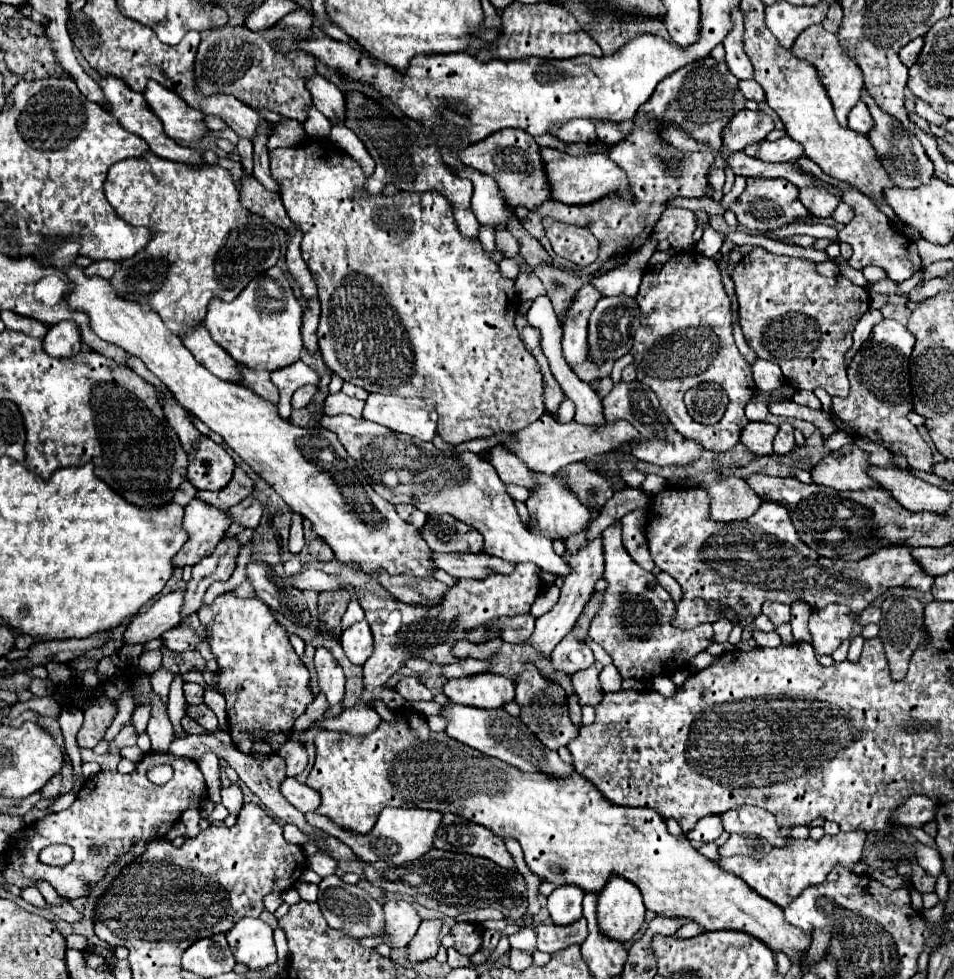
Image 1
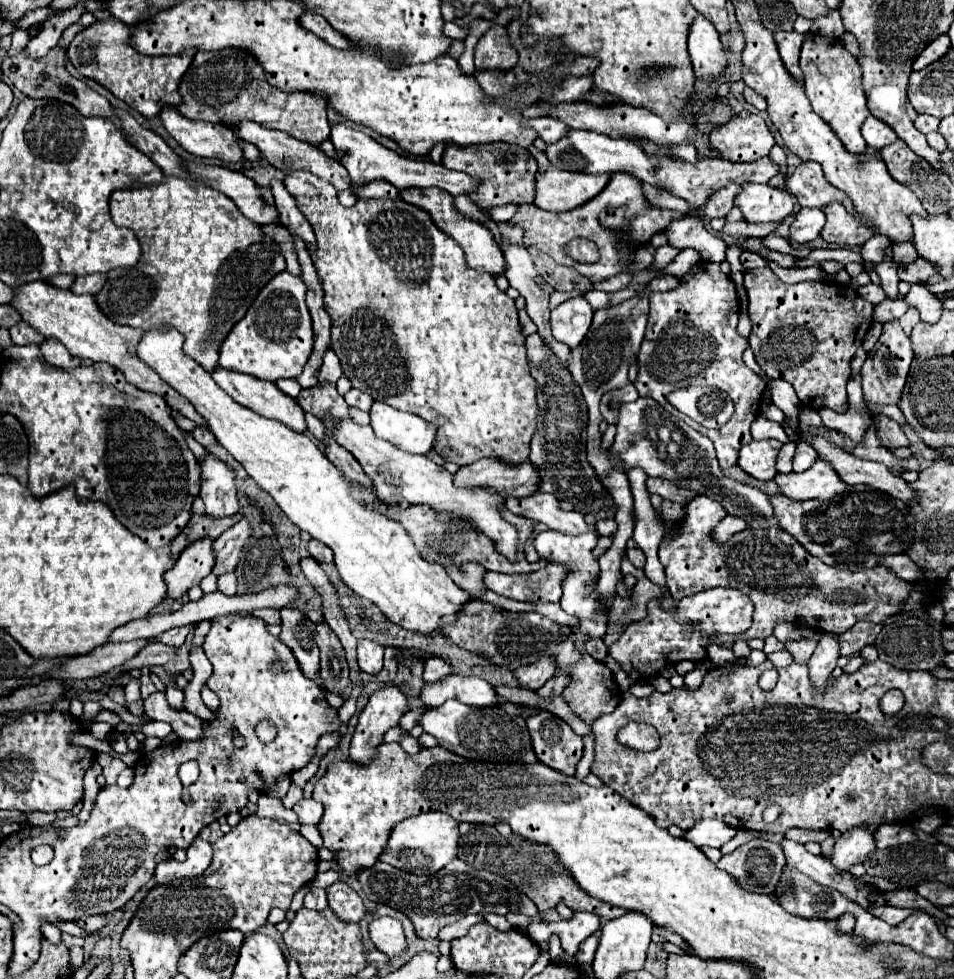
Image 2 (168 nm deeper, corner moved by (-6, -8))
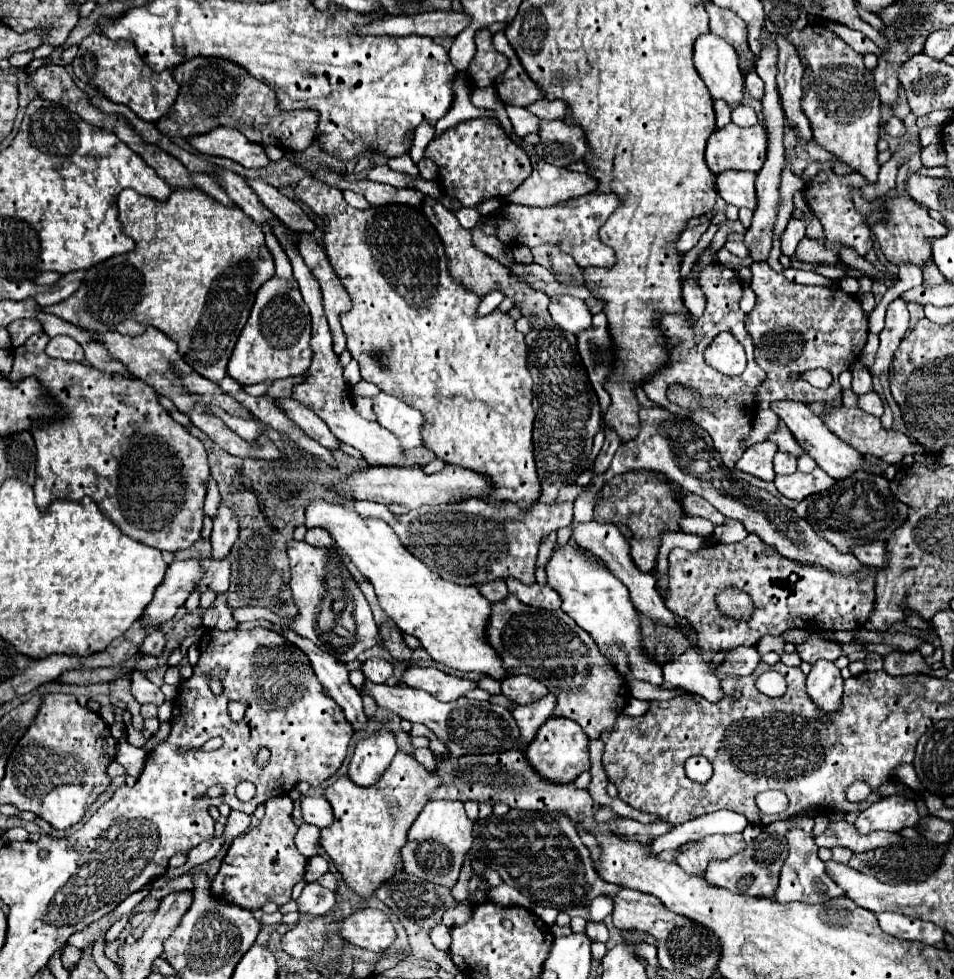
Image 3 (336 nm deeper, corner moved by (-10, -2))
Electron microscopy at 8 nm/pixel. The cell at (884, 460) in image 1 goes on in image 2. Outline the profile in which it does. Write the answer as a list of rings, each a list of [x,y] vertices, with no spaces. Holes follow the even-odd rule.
[[[859,348],[851,360],[851,380],[847,382],[847,394],[849,394],[849,410],[837,413],[829,408],[819,410],[821,420],[827,428],[845,432],[855,444],[863,444],[863,438],[867,430],[873,424],[873,418],[869,414],[869,408],[863,400],[861,392],[861,366],[867,358],[867,352]]]

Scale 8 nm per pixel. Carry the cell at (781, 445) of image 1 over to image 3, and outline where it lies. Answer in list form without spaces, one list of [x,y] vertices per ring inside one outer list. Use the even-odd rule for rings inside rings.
[[[775,454],[775,474],[793,474],[797,470],[797,458],[793,458],[791,454]]]

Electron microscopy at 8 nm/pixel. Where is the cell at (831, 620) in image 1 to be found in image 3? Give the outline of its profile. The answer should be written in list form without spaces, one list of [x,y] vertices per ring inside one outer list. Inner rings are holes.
[[[819,660],[807,676],[807,694],[825,714],[835,714],[841,708],[843,678],[833,662]]]

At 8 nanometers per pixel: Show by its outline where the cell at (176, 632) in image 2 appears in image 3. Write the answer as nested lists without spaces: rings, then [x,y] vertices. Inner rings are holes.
[[[153,630],[139,646],[139,652],[143,652],[145,656],[159,656],[163,652],[163,646],[165,646],[165,634],[161,630]]]

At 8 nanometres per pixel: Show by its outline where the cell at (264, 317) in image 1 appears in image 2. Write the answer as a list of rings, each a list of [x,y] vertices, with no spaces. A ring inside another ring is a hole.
[[[279,272],[257,296],[239,324],[231,328],[219,348],[219,366],[237,370],[261,380],[297,378],[313,348],[311,316],[305,306],[305,284],[299,276]]]

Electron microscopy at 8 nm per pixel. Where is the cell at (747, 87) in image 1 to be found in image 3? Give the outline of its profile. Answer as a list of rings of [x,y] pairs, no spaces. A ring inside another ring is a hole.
[[[749,72],[749,74],[745,76],[745,86],[747,86],[747,92],[749,92],[753,98],[757,98],[757,100],[763,98],[763,80],[761,80],[755,72]]]

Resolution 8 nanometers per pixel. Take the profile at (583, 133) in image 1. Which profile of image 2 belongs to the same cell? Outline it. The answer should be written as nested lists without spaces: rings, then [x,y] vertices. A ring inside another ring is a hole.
[[[543,116],[541,120],[533,120],[533,128],[537,128],[537,134],[545,144],[559,142],[563,136],[567,136],[569,130],[569,126],[563,120],[549,116]]]

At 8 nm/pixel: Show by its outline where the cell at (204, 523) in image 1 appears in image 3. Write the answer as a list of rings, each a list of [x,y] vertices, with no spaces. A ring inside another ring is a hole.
[[[197,560],[173,562],[167,568],[163,582],[157,586],[153,600],[143,610],[139,622],[141,626],[161,626],[171,620],[177,610],[185,604],[189,594],[195,590],[195,584],[201,580],[201,566]]]

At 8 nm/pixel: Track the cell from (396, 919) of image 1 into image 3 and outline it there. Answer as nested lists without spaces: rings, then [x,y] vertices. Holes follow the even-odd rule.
[[[357,910],[339,922],[339,936],[359,948],[379,952],[387,950],[397,938],[393,924],[381,910]]]

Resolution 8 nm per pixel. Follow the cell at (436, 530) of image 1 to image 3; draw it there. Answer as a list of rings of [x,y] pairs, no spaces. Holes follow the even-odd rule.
[[[485,582],[485,586],[477,586],[477,590],[489,600],[489,602],[503,602],[505,596],[509,596],[509,590],[505,582]]]

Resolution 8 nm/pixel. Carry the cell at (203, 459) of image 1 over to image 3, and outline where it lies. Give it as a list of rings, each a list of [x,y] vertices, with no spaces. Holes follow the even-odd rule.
[[[219,506],[219,512],[213,520],[213,534],[211,534],[211,556],[215,560],[221,560],[229,554],[233,542],[237,540],[239,526],[237,518],[233,518],[231,510],[227,506]]]

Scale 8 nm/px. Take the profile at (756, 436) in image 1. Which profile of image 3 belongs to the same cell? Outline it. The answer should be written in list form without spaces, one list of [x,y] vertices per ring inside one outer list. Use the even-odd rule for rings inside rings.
[[[769,440],[759,442],[759,444],[755,444],[743,452],[743,456],[737,462],[737,468],[741,472],[757,476],[765,482],[771,482],[775,478],[775,472],[773,472],[775,452],[777,452],[777,446],[773,442],[769,442]]]

